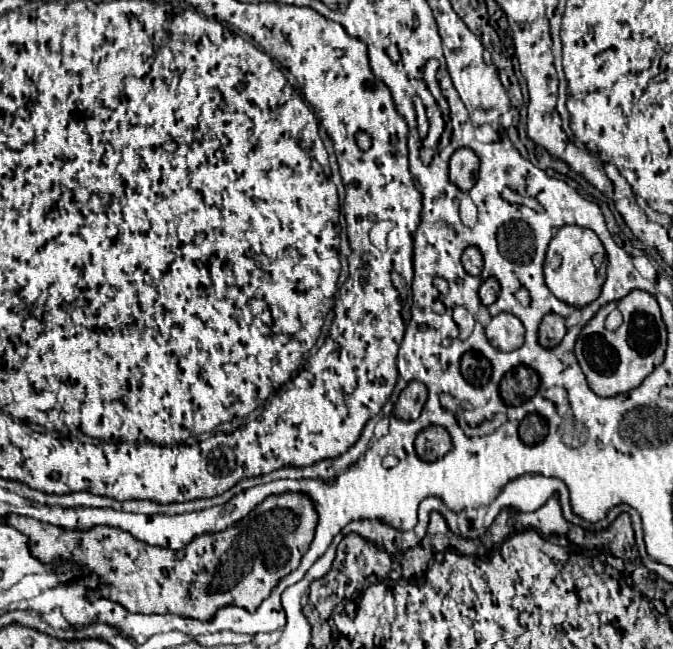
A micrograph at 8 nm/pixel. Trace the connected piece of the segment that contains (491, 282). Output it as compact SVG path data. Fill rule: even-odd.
M488 278L482 282L480 286L480 300L484 306L490 306L492 302L496 302L498 298L498 292L500 292L500 284L496 278Z

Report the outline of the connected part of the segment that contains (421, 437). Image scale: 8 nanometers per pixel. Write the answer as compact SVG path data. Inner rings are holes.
M428 426L416 436L414 448L416 448L416 454L422 460L434 462L434 460L442 458L446 452L450 452L452 440L450 440L450 434L446 432L446 428L442 428L442 426Z

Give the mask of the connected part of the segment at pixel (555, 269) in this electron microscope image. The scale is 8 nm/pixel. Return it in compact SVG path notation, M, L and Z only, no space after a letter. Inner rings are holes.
M562 226L548 246L546 262L544 262L544 276L546 276L546 284L550 292L558 300L574 308L584 308L586 304L598 298L598 292L602 290L602 284L606 280L606 258L604 258L602 242L588 228Z

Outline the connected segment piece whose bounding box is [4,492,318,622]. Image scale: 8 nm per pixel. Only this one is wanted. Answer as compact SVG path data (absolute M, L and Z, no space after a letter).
M286 492L280 496L268 496L242 522L222 532L206 532L206 534L196 536L182 550L150 546L146 542L136 540L132 534L112 528L112 526L94 526L90 530L64 530L60 526L44 524L40 520L18 516L18 514L8 514L4 518L4 524L14 526L18 532L28 536L30 554L42 564L74 562L84 572L94 574L98 578L98 586L90 590L90 600L108 598L108 600L122 604L128 612L138 612L138 614L168 614L170 612L170 614L206 622L206 620L212 620L220 608L226 608L230 604L246 608L248 612L254 612L270 596L272 588L286 574L298 568L300 558L306 554L314 538L316 520L318 520L318 514L308 496Z

